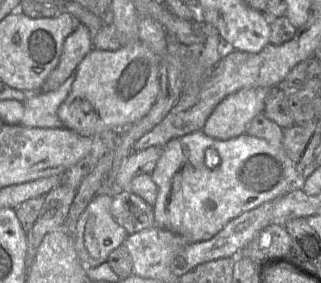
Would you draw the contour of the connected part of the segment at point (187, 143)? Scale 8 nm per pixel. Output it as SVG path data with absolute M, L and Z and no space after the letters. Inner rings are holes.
M203 130L170 140L163 147L161 157L150 175L158 188L153 206L155 225L190 242L211 239L232 219L302 188L304 181L303 174L296 170L283 148L274 147L264 139L246 133L228 140L218 140L207 136Z

